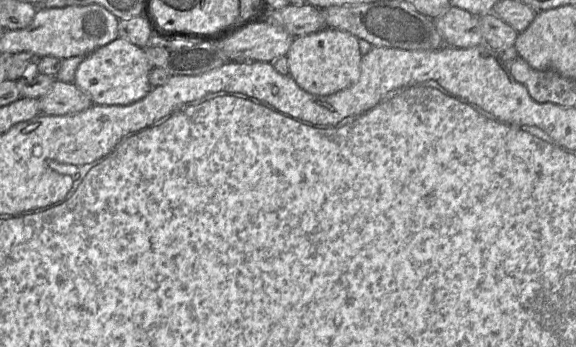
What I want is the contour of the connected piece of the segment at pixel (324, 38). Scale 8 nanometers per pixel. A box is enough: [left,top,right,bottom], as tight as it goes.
[287,27,362,95]

